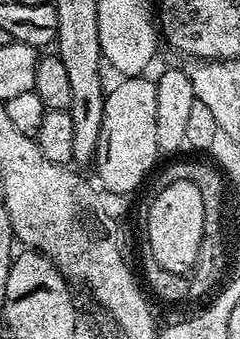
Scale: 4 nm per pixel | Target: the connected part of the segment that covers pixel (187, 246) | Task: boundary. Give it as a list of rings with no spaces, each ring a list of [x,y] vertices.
[[[186,180],[165,186],[150,205],[144,229],[144,240],[151,244],[151,254],[162,260],[164,268],[186,268],[204,234],[204,205],[200,190]]]

